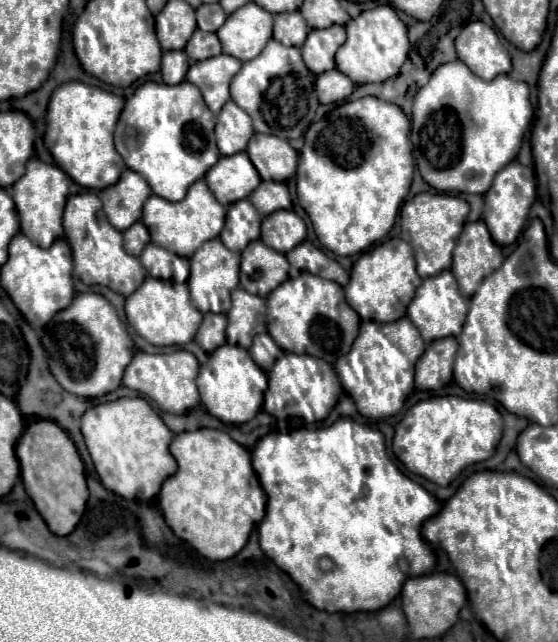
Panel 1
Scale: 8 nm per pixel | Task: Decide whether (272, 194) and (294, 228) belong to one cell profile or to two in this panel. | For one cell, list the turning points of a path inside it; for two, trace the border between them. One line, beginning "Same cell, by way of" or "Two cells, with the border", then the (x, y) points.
Two cells, with the border (263, 217), (272, 215), (274, 212), (277, 211), (283, 211), (283, 209), (292, 209)

